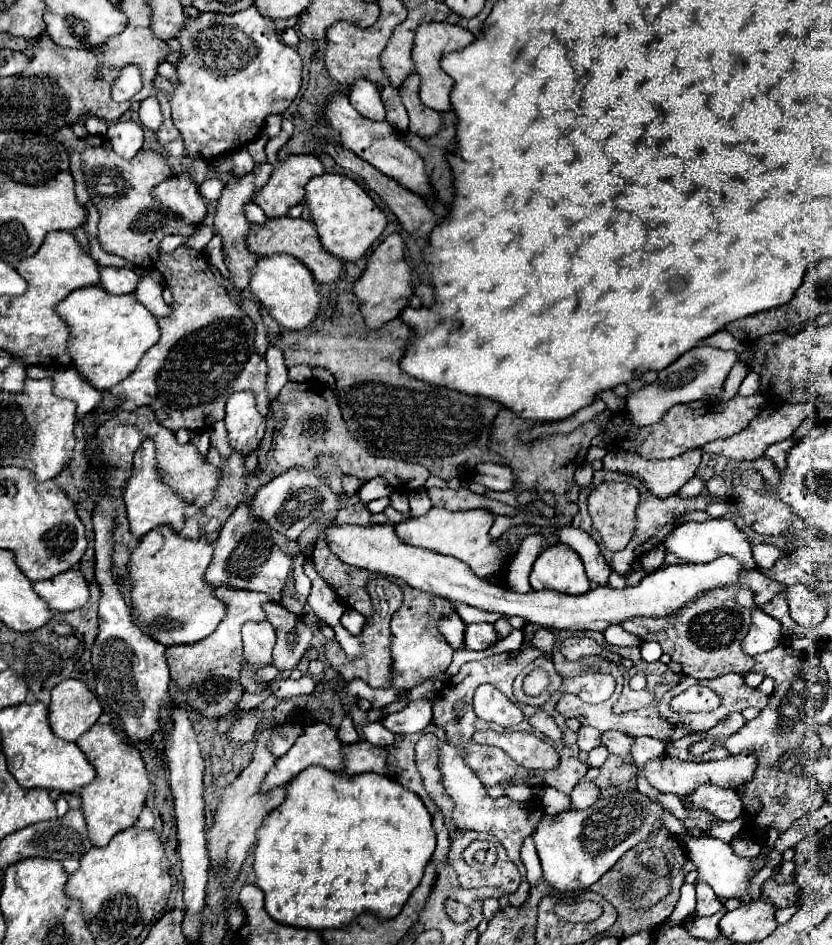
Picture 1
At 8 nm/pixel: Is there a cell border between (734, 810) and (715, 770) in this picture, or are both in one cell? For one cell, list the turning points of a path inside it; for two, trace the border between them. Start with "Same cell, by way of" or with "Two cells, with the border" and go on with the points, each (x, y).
Two cells, with the border (685, 799), (686, 796), (694, 793), (704, 784), (713, 784), (717, 787), (736, 790)

